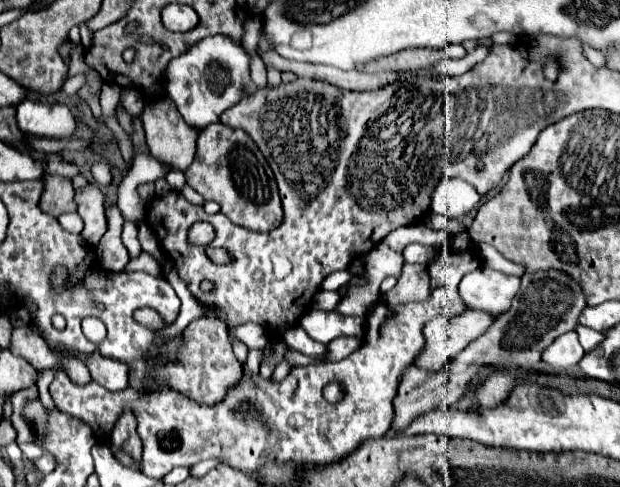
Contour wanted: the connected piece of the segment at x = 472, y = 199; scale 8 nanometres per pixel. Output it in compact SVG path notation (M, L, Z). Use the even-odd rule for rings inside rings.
M445 177L441 179L441 183L437 185L431 197L431 209L435 213L447 215L449 219L459 219L467 215L479 201L481 201L481 195L463 179Z

